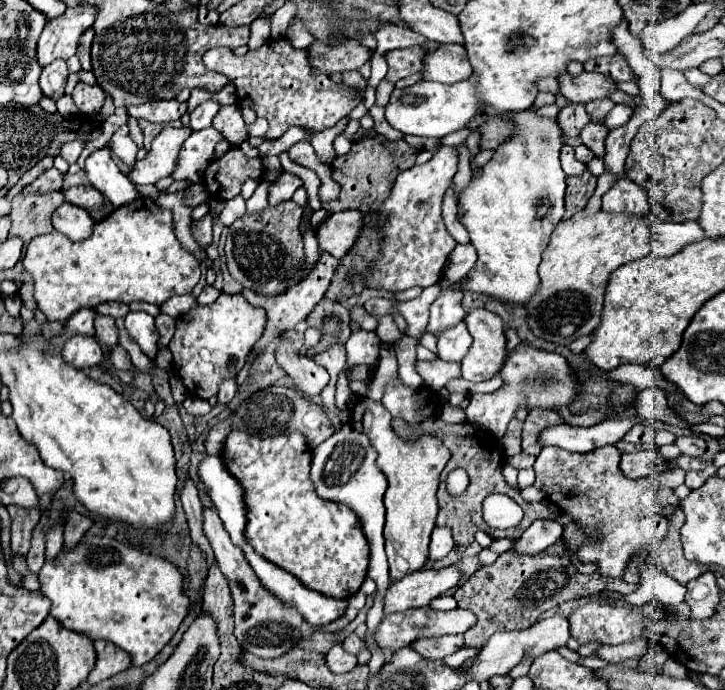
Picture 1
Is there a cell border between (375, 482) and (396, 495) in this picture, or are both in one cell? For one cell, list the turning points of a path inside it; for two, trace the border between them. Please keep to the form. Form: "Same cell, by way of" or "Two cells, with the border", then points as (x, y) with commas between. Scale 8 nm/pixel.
Two cells, with the border (360, 430), (368, 437), (370, 443), (377, 451), (376, 465), (388, 478), (389, 485), (383, 498), (385, 505), (385, 523), (383, 528), (385, 549)

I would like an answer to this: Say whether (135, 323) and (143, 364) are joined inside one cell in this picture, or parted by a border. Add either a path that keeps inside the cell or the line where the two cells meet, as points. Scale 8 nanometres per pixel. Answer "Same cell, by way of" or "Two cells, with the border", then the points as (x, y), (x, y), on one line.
Two cells, with the border (125, 319), (125, 328), (128, 330), (129, 336), (132, 337), (132, 339), (140, 346), (140, 349), (151, 360), (154, 361)

